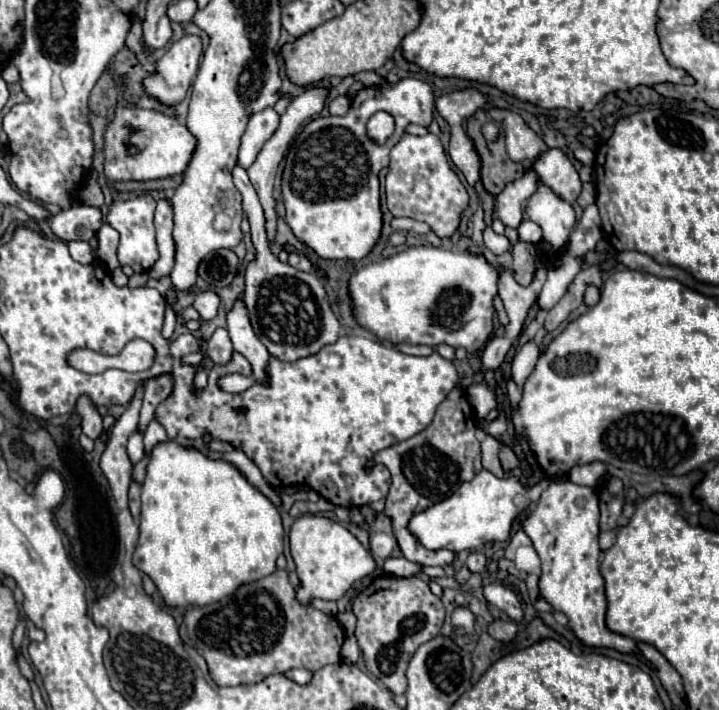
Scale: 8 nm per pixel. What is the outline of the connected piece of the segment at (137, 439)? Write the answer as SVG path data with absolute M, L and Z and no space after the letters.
M139 430L129 438L127 452L129 452L129 458L131 458L131 464L133 466L143 458L143 434Z

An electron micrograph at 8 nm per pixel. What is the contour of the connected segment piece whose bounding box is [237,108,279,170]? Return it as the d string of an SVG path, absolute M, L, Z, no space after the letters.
M267 108L267 110L263 110L259 114L253 114L249 118L247 130L245 130L243 138L241 138L239 158L237 158L237 164L241 168L247 170L255 162L259 150L273 136L277 126L279 126L279 114L273 108Z

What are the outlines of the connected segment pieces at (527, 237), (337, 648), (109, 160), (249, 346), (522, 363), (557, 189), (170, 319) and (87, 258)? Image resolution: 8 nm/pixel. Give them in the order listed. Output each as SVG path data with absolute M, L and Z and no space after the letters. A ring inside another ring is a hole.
M525 220L525 222L521 222L521 226L519 226L519 230L517 230L517 238L519 238L521 242L537 244L537 242L541 240L541 228L539 228L535 222Z
M277 570L257 582L241 586L235 594L209 604L209 606L193 606L185 612L181 638L185 644L193 646L207 662L211 678L219 686L237 686L237 684L257 684L271 674L283 674L291 668L307 668L319 670L327 664L341 662L341 644L345 640L343 628L337 618L323 614L315 608L303 606L295 600L295 590L287 578L285 570Z
M117 108L113 120L103 132L103 154L105 154L105 176L113 182L125 180L157 180L181 174L195 150L193 134L173 116L165 116L155 110L143 108ZM129 142L135 146L135 154L129 152Z
M235 300L233 308L227 314L227 330L233 342L233 348L243 354L251 366L253 366L253 382L265 382L267 380L267 360L269 360L269 352L267 348L261 344L261 340L255 336L251 322L249 322L249 314L247 314L247 306L243 300Z
M532 340L518 347L517 350L511 361L511 378L518 386L523 386L523 382L529 378L536 366L540 351Z
M547 150L541 154L533 170L539 174L541 182L549 186L561 200L573 204L581 192L581 180L573 162L561 150Z
M167 304L167 306L165 306L165 322L163 322L163 336L165 336L167 340L173 336L175 326L177 326L177 314L175 314L175 310Z
M75 240L69 244L69 252L73 256L73 260L81 262L81 264L91 264L95 260L95 252L91 250L91 246L87 242L81 242L81 240Z

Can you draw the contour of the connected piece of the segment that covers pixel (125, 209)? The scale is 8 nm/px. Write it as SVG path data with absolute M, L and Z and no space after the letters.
M149 194L129 198L129 200L113 200L109 204L109 210L105 214L105 224L115 228L121 236L119 248L117 248L117 258L119 258L121 266L129 264L135 272L147 272L157 262L159 252L157 252L157 242L155 242L153 212L155 212L155 200Z

